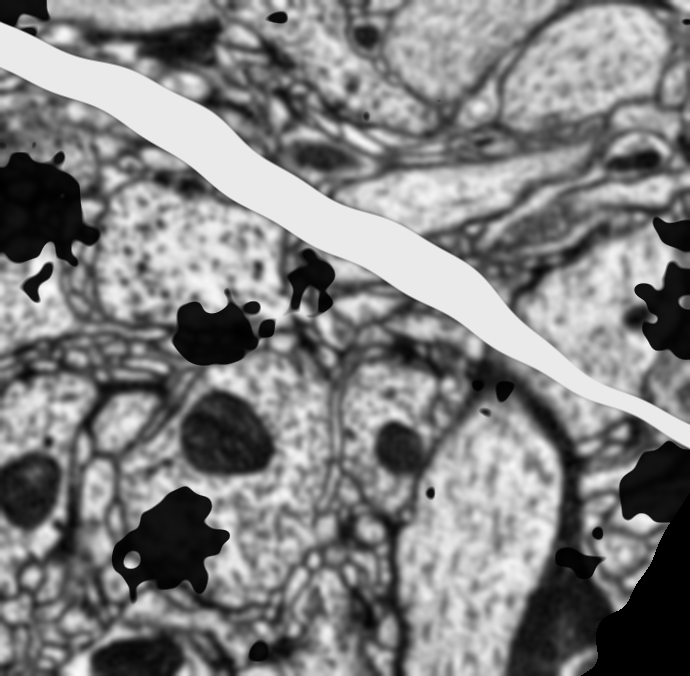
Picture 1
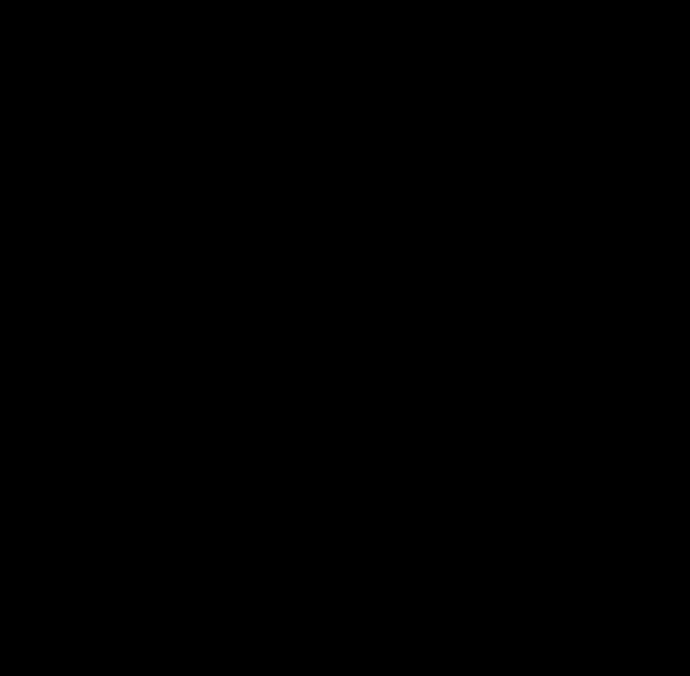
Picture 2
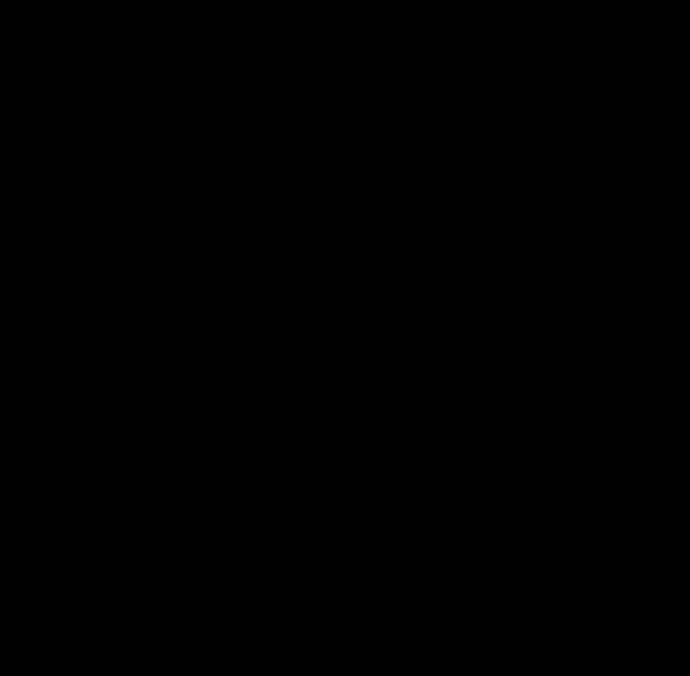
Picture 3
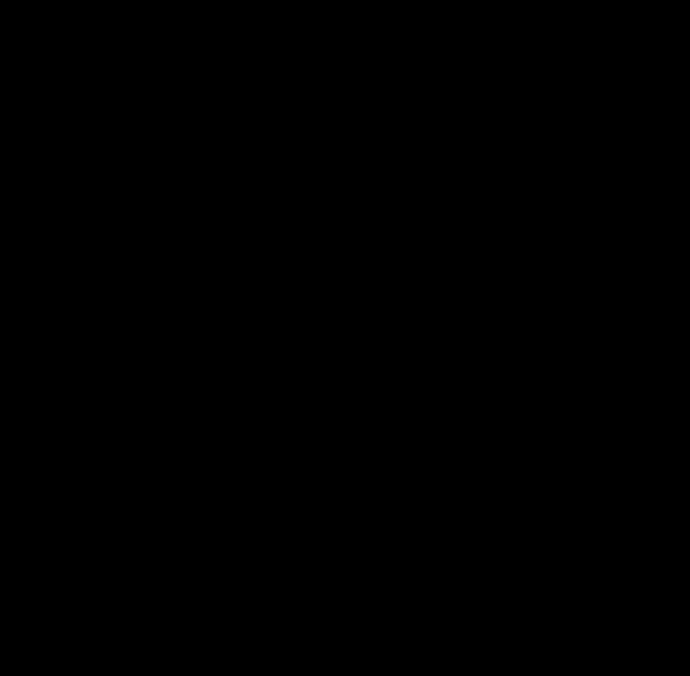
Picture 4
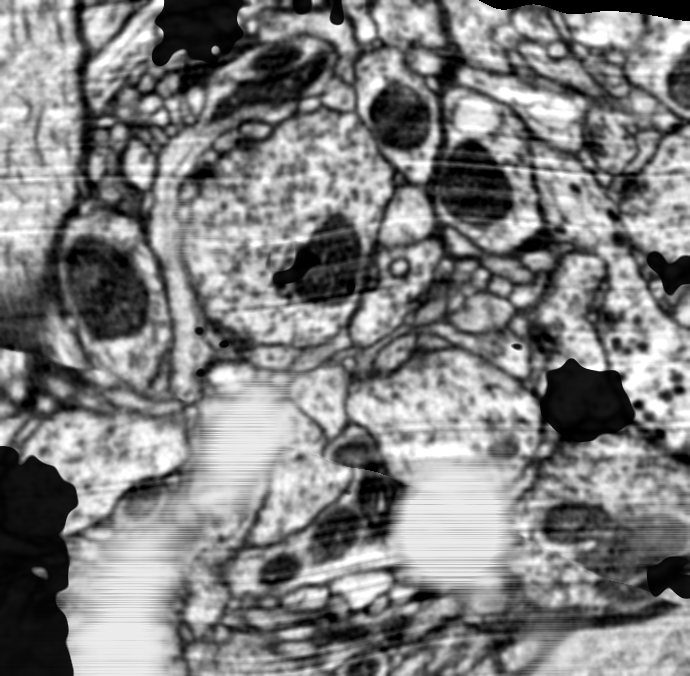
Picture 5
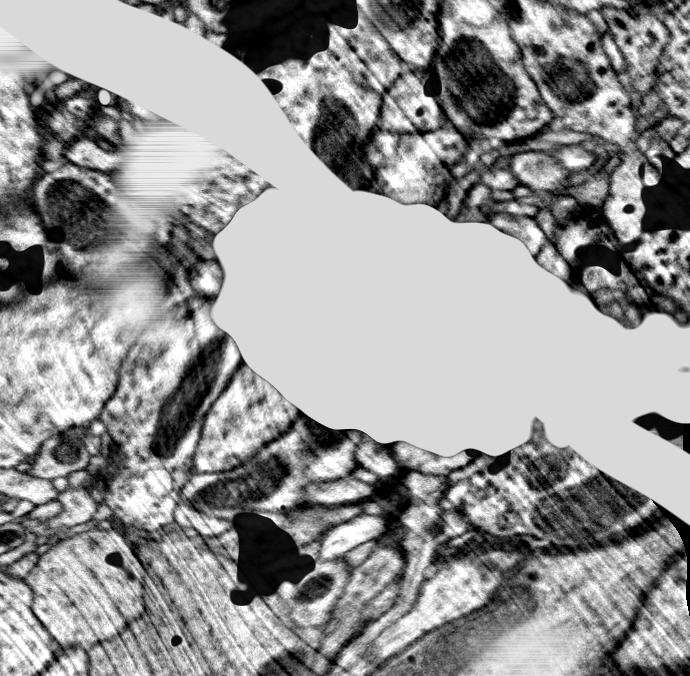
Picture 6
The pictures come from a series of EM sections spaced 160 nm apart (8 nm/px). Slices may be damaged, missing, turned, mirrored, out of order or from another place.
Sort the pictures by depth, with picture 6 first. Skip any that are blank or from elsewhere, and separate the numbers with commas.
6, 5, 1

